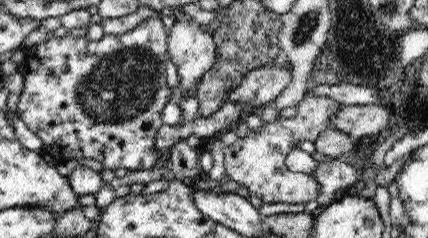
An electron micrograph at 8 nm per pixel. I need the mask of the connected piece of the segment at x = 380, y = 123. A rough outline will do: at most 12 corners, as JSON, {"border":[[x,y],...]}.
{"border":[[381,104],[341,105],[330,127],[357,142],[389,123]]}

